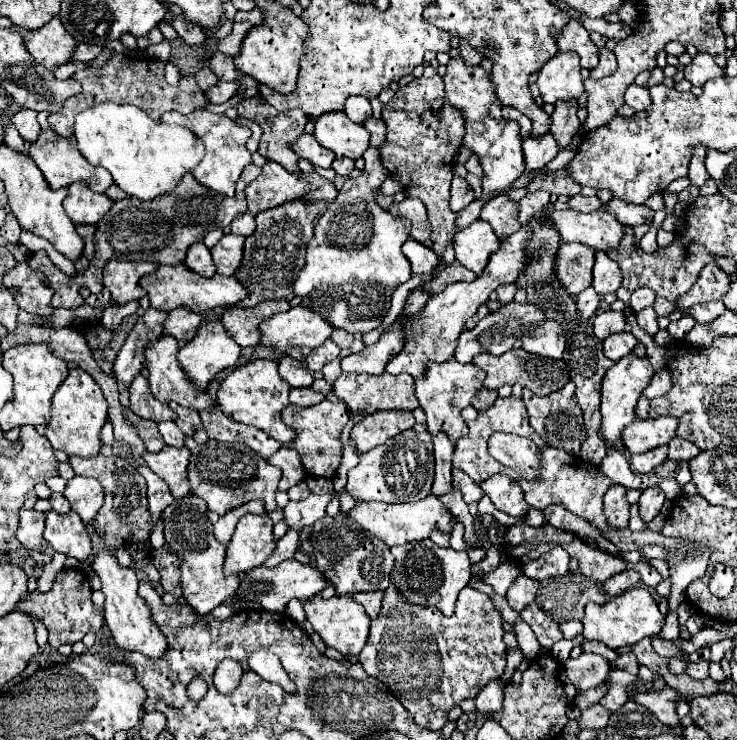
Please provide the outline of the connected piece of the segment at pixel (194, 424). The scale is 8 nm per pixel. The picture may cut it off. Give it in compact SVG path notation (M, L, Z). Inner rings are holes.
M169 404L171 406L171 410L173 412L177 412L177 426L183 430L183 434L187 434L187 436L193 436L199 428L201 428L201 418L199 418L199 414L195 412L195 410L191 410L191 408L183 408L183 406L179 406L179 404Z

